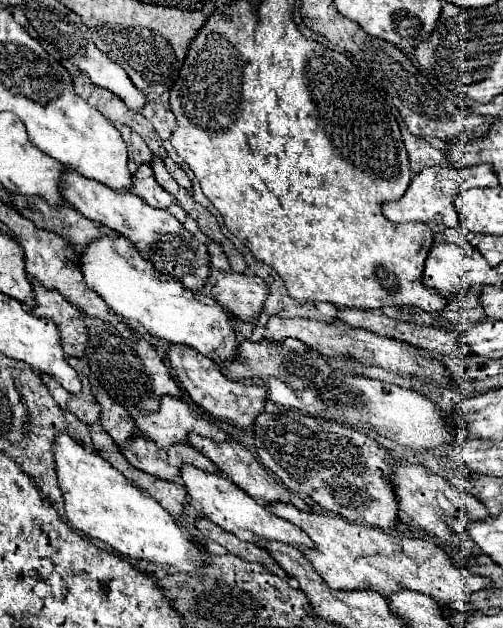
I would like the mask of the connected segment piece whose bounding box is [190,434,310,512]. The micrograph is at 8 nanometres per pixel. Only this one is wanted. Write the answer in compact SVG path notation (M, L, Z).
M190 434L190 446L200 450L204 456L208 456L220 468L220 472L224 476L228 476L236 486L240 486L246 494L250 494L260 504L266 506L266 504L272 504L272 502L284 502L284 504L296 506L302 512L310 512L310 506L298 494L288 492L282 486L282 482L272 472L268 472L240 442L234 442L234 440L230 440L230 442L214 442L210 438L204 438L204 436L198 436L198 434Z

